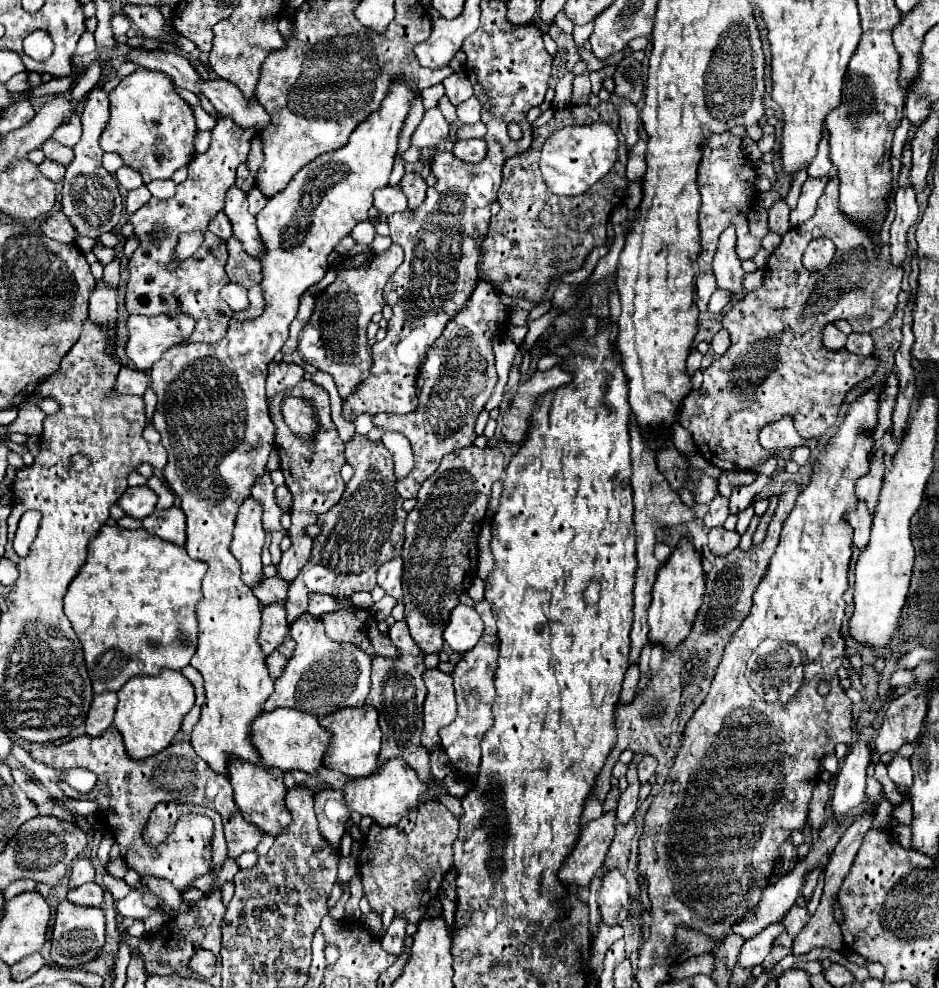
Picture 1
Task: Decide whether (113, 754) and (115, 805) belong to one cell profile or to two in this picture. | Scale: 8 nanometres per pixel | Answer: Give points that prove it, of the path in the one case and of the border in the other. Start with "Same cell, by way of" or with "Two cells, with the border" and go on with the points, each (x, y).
Same cell, by way of (112, 780)

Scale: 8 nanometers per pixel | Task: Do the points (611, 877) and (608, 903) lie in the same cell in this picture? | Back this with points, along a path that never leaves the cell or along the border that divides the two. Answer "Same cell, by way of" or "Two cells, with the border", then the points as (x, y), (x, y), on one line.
Same cell, by way of (612, 890)

